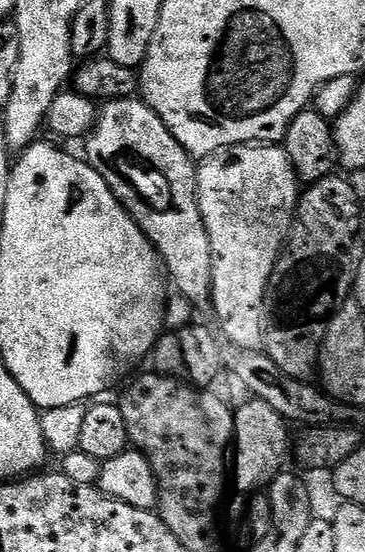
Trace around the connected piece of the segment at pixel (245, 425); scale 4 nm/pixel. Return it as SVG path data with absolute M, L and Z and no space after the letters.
M247 399L240 409L234 410L235 414L235 431L233 434L233 477L235 473L235 485L240 494L255 495L260 491L266 490L276 477L284 472L283 464L287 461L287 452L292 452L293 441L291 445L291 433L289 422L286 421L280 413L273 411L269 403Z

